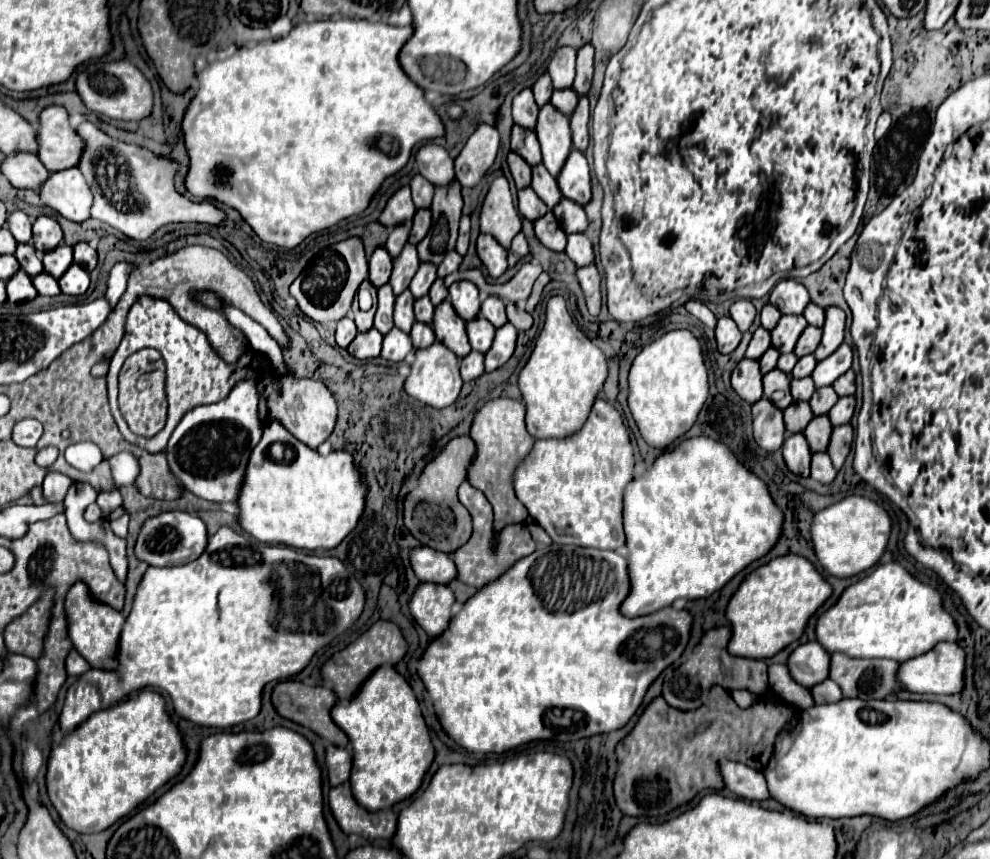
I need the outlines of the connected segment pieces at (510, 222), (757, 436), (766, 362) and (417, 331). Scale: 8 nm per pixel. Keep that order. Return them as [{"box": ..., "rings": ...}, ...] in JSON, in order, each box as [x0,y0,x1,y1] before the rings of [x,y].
[{"box":[480,177,522,249],"rings":[[[496,177],[480,209],[480,231],[496,237],[496,241],[508,249],[520,227],[522,221],[514,209],[508,181],[506,177]]]},{"box":[752,397,784,451],"rings":[[[762,397],[752,405],[752,433],[754,441],[764,451],[776,451],[784,443],[784,421],[782,411],[772,405],[768,397]]]},{"box":[758,347,780,375],"rings":[[[770,347],[770,349],[760,357],[758,363],[760,363],[760,373],[762,373],[762,375],[766,375],[768,371],[772,371],[772,369],[776,367],[776,359],[778,359],[778,355],[780,355],[780,353],[778,353],[774,347]]]},{"box":[410,321,436,347],"rings":[[[416,321],[416,323],[412,325],[410,337],[412,337],[414,347],[430,347],[430,345],[436,341],[432,327],[430,327],[428,323],[420,323],[420,321]]]}]

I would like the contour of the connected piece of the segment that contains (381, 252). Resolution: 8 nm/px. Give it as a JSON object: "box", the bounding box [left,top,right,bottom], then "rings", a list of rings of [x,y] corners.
{"box":[368,247,392,287],"rings":[[[376,247],[374,253],[370,255],[368,267],[370,267],[372,285],[382,287],[384,283],[388,283],[388,277],[390,277],[390,271],[392,271],[392,257],[388,255],[388,251],[384,247]]]}

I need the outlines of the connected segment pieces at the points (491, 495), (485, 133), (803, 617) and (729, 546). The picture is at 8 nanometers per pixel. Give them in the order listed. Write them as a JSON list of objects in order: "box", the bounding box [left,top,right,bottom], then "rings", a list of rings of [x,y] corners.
[{"box":[466,397,534,531],"rings":[[[506,397],[490,399],[484,407],[476,411],[470,425],[470,437],[476,445],[476,453],[468,463],[466,479],[472,487],[480,489],[490,501],[494,509],[496,531],[500,531],[508,523],[522,523],[528,517],[528,513],[524,511],[524,505],[516,499],[510,477],[512,467],[528,453],[528,447],[532,447],[534,443],[534,439],[528,435],[524,427],[524,403]]]},{"box":[456,123,500,187],"rings":[[[480,123],[456,157],[456,179],[462,187],[474,187],[482,179],[486,169],[494,163],[498,147],[500,137],[496,127]]]},{"box":[726,555,832,659],"rings":[[[782,555],[760,565],[744,577],[726,605],[726,619],[732,629],[728,651],[750,659],[772,657],[802,635],[808,617],[830,597],[830,593],[832,587],[816,567],[800,555]]]},{"box":[620,437,784,617],"rings":[[[708,437],[684,439],[656,457],[652,467],[626,485],[622,493],[622,511],[630,591],[620,603],[620,613],[626,617],[654,613],[668,607],[678,597],[698,599],[712,595],[748,563],[770,551],[780,535],[784,519],[764,481],[740,465],[726,445]]]}]

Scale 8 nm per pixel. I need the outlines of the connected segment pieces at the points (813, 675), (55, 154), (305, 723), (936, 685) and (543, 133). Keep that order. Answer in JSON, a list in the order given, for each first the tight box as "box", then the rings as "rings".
[{"box":[786,643,830,687],"rings":[[[818,643],[798,645],[786,661],[786,667],[792,679],[804,687],[812,687],[820,679],[828,677],[828,659],[830,655]]]},{"box":[38,105,82,171],"rings":[[[50,105],[38,115],[38,157],[48,171],[60,171],[76,167],[82,139],[68,123],[68,113],[64,107]]]},{"box":[272,681,348,747],"rings":[[[280,681],[274,685],[272,689],[272,705],[276,709],[278,715],[302,725],[302,727],[308,727],[312,729],[318,737],[322,737],[324,741],[332,743],[332,745],[338,745],[338,747],[346,747],[348,745],[348,737],[332,723],[332,717],[328,715],[332,703],[336,701],[334,693],[328,689],[328,687],[310,687],[310,685],[304,685],[300,681]]]},{"box":[896,641,964,695],"rings":[[[942,641],[934,649],[926,651],[924,655],[902,661],[898,669],[900,671],[896,671],[896,679],[910,693],[936,693],[936,695],[940,695],[940,693],[958,693],[964,687],[964,683],[962,683],[964,651],[956,643]]]},{"box":[536,103,572,177],"rings":[[[552,103],[542,105],[538,113],[536,135],[542,149],[542,163],[556,177],[556,171],[560,171],[564,159],[568,157],[568,151],[572,149],[568,117],[552,107]]]}]

